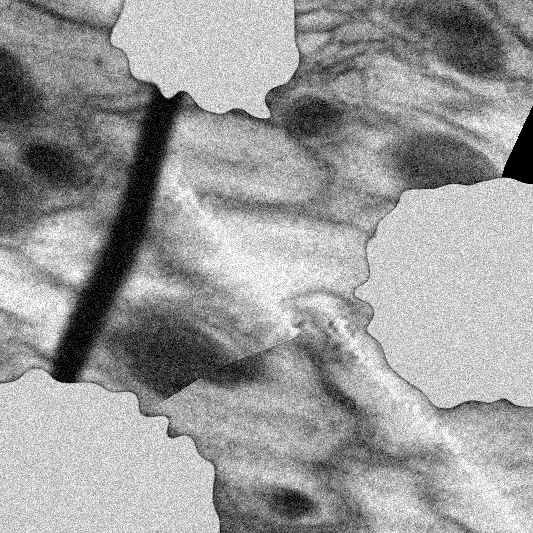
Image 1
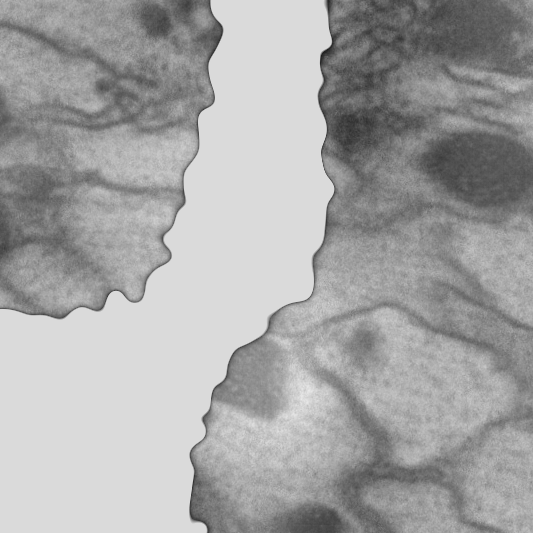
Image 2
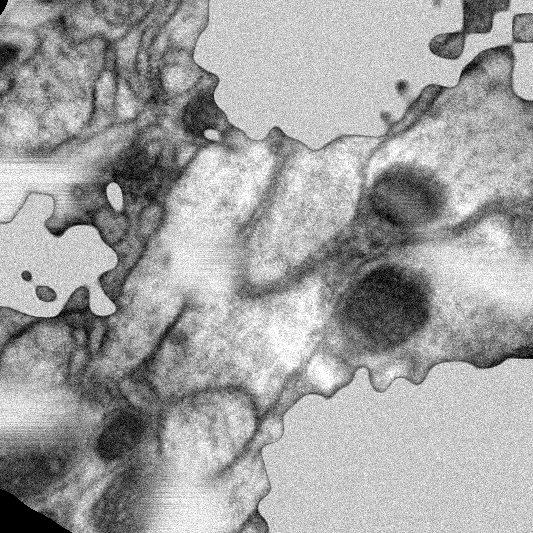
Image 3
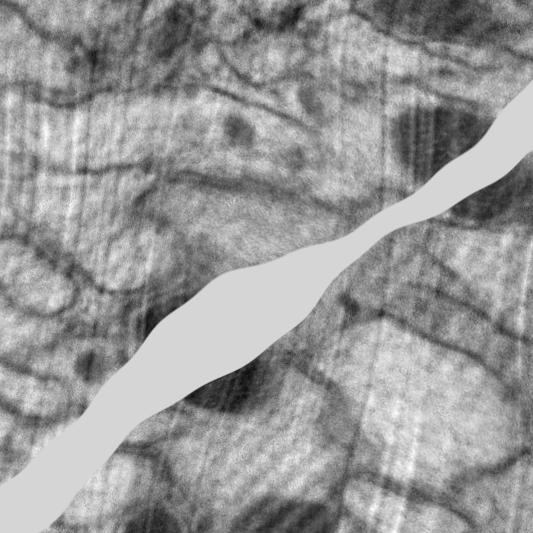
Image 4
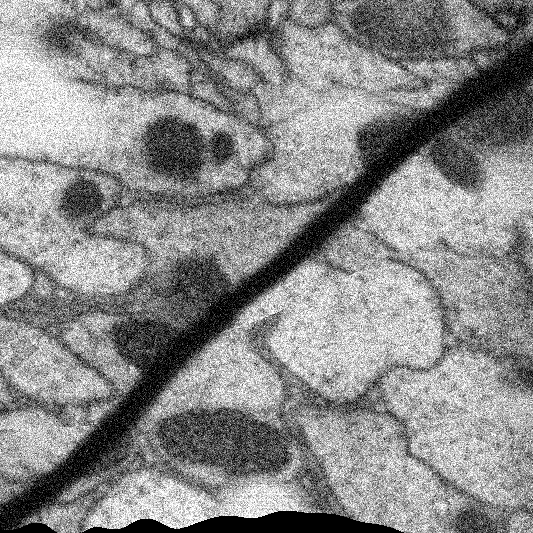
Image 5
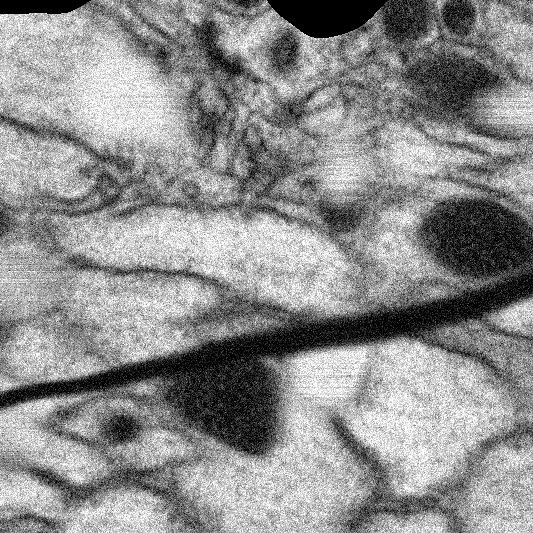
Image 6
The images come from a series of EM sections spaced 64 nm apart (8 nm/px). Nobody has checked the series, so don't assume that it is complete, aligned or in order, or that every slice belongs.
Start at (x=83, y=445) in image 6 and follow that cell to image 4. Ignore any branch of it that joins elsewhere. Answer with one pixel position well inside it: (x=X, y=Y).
(x=33, y=397)

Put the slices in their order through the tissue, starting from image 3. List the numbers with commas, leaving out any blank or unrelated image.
3, 1, 6, 2, 4, 5

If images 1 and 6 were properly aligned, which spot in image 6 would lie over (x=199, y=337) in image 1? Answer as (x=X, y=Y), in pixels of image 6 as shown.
(x=263, y=371)

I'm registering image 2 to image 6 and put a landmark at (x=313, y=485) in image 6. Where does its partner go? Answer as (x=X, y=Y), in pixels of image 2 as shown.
(x=321, y=447)

